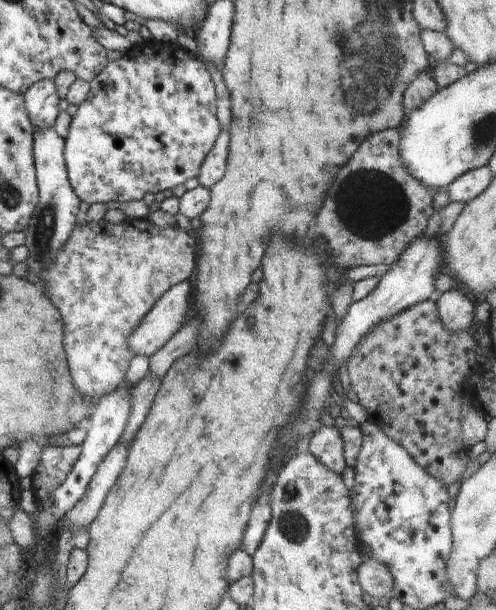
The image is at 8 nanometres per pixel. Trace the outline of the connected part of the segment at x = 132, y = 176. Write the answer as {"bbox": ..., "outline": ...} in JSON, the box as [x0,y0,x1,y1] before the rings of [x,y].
{"bbox":[63,42,221,206],"outline":[[[144,42],[136,48],[132,48],[120,60],[109,62],[89,83],[87,98],[83,104],[78,106],[76,115],[71,118],[71,126],[65,139],[63,156],[73,192],[80,201],[88,203],[88,206],[93,203],[108,204],[108,202],[119,202],[126,205],[131,201],[142,201],[146,194],[156,195],[159,192],[164,192],[164,190],[176,188],[176,186],[184,184],[187,180],[197,178],[204,160],[214,147],[215,141],[221,132],[221,125],[216,115],[216,102],[215,87],[208,75],[205,64],[195,54],[184,50],[182,47],[170,46],[170,52],[164,53],[164,44],[162,42]]]}

